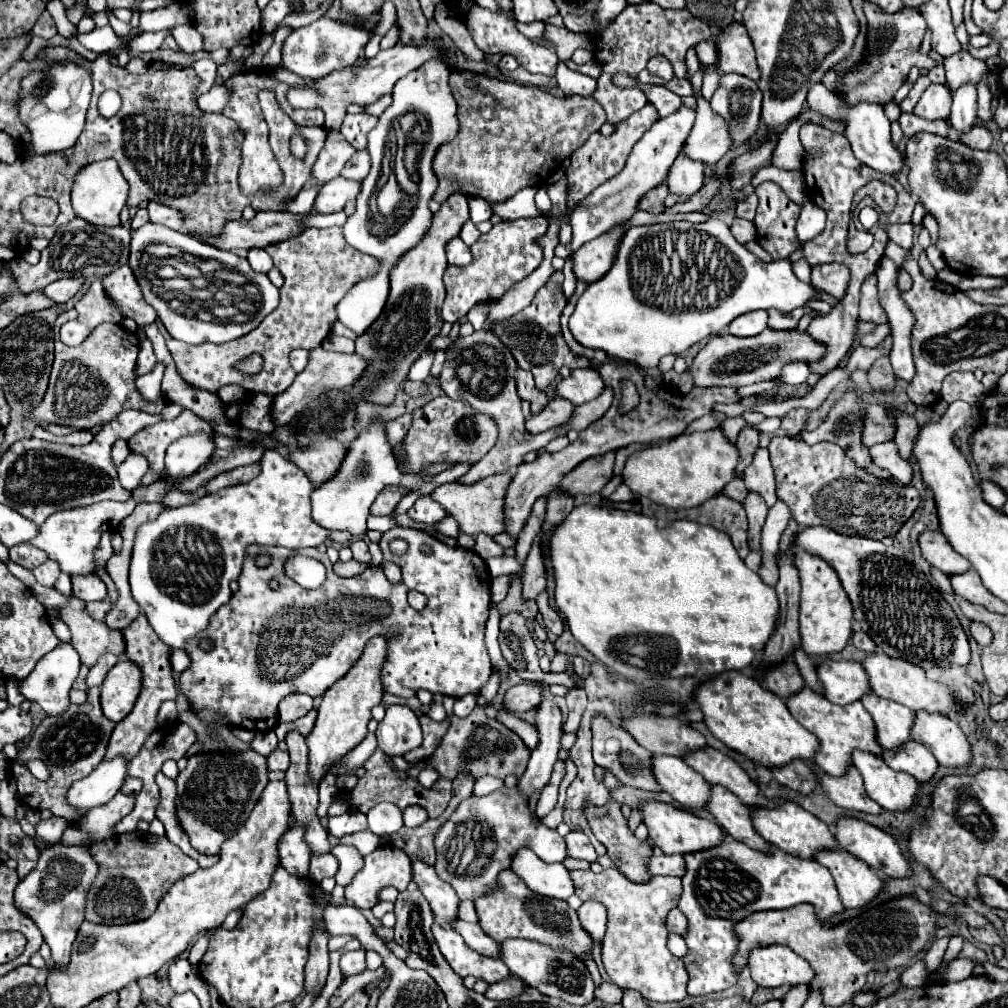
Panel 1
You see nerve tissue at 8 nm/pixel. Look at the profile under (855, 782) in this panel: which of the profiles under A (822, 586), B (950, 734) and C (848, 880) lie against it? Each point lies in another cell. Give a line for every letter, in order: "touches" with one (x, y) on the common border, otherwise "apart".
A: apart
B: apart
C: apart

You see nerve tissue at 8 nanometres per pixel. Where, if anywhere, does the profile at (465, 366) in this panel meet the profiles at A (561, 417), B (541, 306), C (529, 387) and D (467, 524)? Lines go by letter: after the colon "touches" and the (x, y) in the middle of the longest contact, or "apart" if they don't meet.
A: touches (542, 432)
B: touches (504, 345)
C: touches (515, 385)
D: touches (483, 479)

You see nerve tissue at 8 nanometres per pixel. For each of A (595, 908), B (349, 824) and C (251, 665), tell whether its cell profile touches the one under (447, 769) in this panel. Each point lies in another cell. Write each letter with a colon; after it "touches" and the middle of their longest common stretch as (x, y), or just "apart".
A: apart
B: apart
C: touches (487, 680)

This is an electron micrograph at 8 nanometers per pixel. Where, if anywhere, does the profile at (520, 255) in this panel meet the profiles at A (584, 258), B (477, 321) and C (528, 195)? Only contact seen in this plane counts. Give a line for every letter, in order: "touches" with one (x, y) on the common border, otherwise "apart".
A: apart
B: touches (476, 304)
C: touches (522, 217)

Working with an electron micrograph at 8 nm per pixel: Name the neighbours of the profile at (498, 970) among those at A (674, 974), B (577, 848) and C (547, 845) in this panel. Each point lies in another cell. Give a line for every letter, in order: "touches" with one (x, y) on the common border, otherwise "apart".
A: apart
B: apart
C: apart

